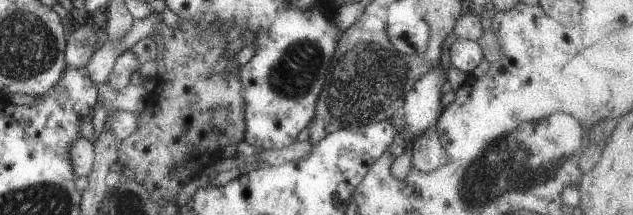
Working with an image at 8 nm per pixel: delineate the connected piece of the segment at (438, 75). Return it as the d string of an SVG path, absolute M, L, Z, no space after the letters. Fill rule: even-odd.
M437 65L418 78L402 104L403 126L399 134L405 139L413 140L438 121L441 104L441 84L446 81L447 71Z

